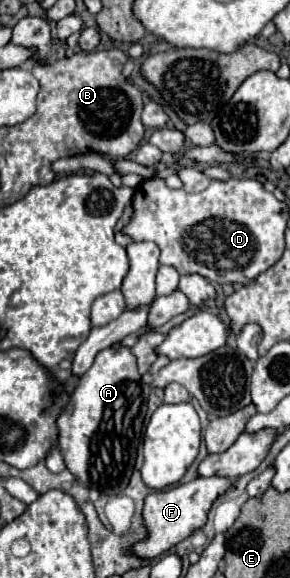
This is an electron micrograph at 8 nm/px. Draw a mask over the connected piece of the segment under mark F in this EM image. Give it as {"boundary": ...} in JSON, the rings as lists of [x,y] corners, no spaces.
{"boundary":[[[197,477],[195,481],[177,485],[169,491],[155,491],[147,495],[145,507],[143,507],[143,519],[149,529],[149,539],[143,543],[137,543],[133,547],[133,553],[143,559],[153,559],[165,551],[169,551],[179,541],[187,539],[195,529],[201,529],[207,523],[207,513],[213,505],[213,501],[229,491],[233,487],[233,479],[229,477]]]}

